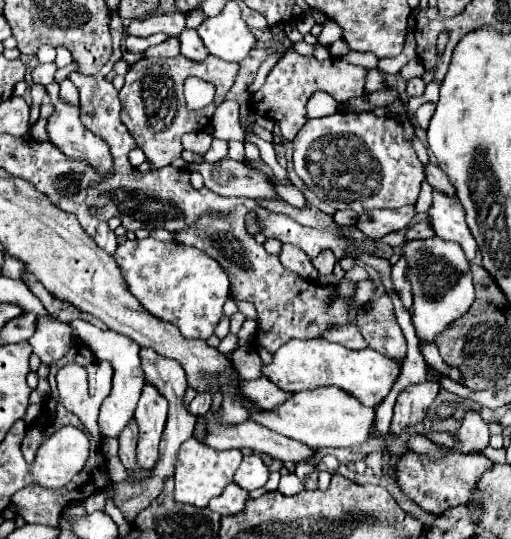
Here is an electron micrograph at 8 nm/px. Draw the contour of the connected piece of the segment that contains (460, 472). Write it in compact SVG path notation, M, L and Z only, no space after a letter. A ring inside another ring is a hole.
M408 451L398 461L398 485L422 509L440 515L440 513L444 513L446 509L450 509L454 505L466 503L472 497L472 493L476 491L478 481L482 479L482 475L486 471L490 471L492 465L494 463L488 457L478 455L478 453L472 453L472 455L452 453L452 455L436 461L432 457Z

